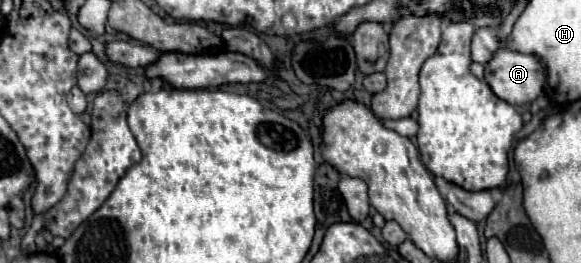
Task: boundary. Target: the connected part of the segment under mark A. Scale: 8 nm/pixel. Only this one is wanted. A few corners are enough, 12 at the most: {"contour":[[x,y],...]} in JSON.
{"contour":[[503,48],[485,82],[509,104],[543,94],[547,70],[537,56]]}

